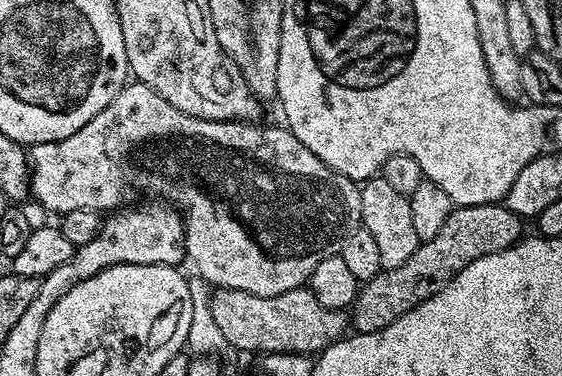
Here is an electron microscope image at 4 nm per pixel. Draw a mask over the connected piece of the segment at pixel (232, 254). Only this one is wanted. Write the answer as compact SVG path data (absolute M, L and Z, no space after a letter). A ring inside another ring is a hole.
M136 82L126 83L124 88L87 122L87 126L79 126L75 134L67 134L67 138L56 140L55 142L43 142L34 144L28 149L29 157L29 187L32 199L38 200L49 212L64 214L71 210L83 210L91 208L98 214L108 213L110 210L120 210L126 207L132 196L137 196L140 192L154 192L154 197L165 202L177 202L173 200L181 199L179 203L180 211L183 213L185 221L185 255L188 263L193 263L196 275L201 276L214 289L230 288L231 290L243 290L247 294L259 294L260 296L278 296L287 290L295 290L302 287L308 281L309 276L323 262L323 258L336 256L340 253L343 242L361 224L361 189L358 181L347 178L331 166L327 166L295 134L290 132L288 127L264 128L261 122L242 122L239 120L200 120L191 114L183 114L167 102L167 98L160 96L151 86L138 84Z

